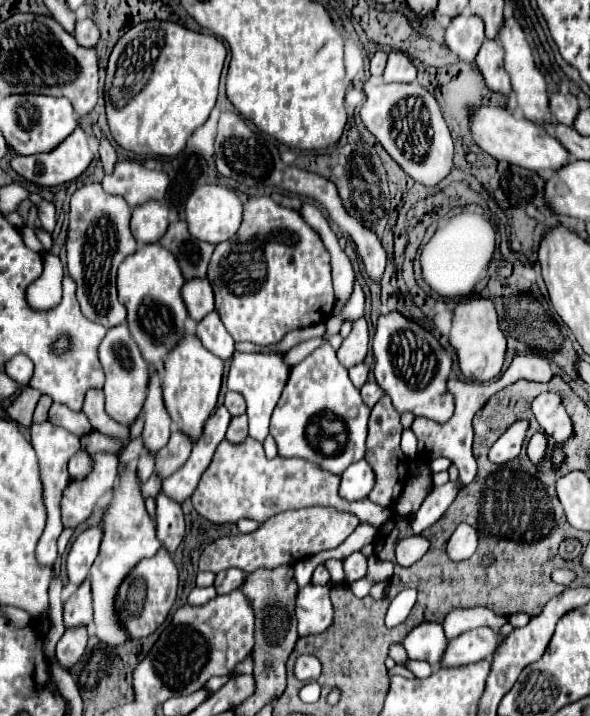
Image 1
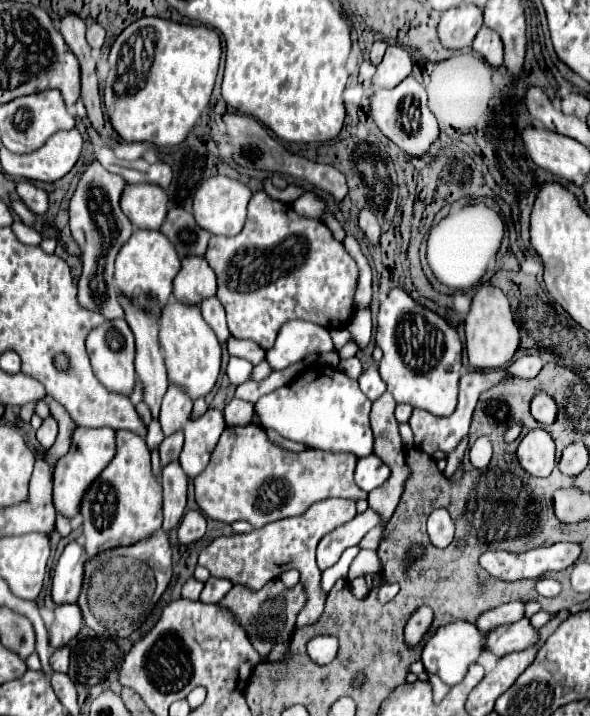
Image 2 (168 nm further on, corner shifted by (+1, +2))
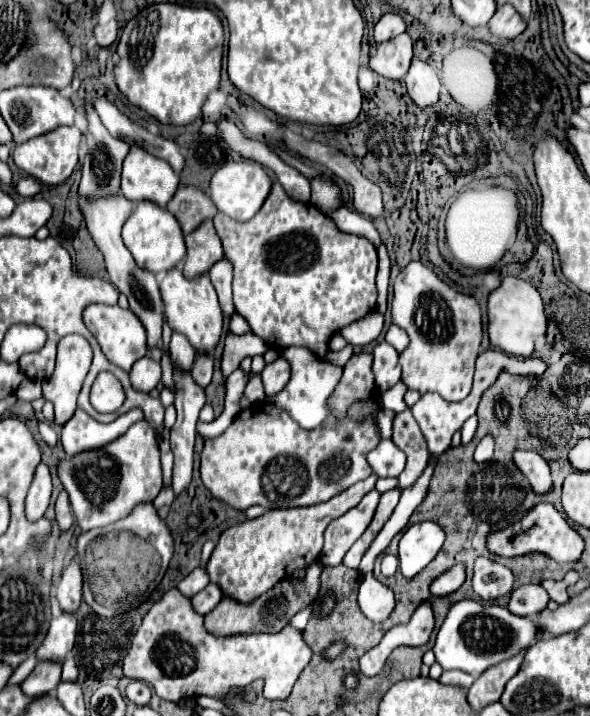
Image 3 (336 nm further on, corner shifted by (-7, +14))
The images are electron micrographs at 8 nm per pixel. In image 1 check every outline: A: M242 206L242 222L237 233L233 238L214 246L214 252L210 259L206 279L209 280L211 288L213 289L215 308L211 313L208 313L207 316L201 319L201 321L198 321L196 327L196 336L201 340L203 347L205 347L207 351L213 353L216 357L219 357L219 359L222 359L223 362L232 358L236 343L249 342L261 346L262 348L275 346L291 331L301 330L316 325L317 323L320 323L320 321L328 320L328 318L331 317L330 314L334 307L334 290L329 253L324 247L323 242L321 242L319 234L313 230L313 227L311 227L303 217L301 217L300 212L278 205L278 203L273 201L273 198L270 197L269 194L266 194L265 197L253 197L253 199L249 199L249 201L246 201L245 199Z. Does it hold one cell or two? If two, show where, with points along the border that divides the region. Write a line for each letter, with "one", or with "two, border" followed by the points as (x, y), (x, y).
A: two, border (214, 310), (230, 336), (236, 342)

